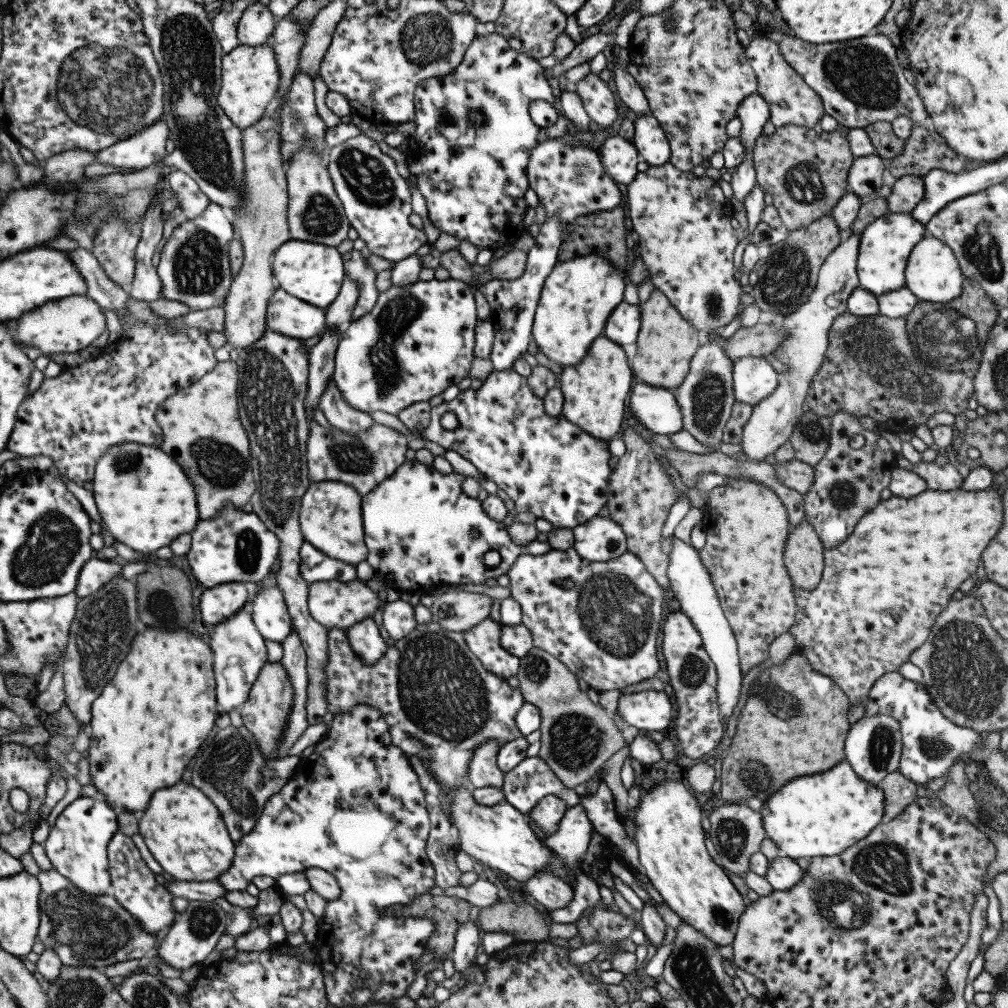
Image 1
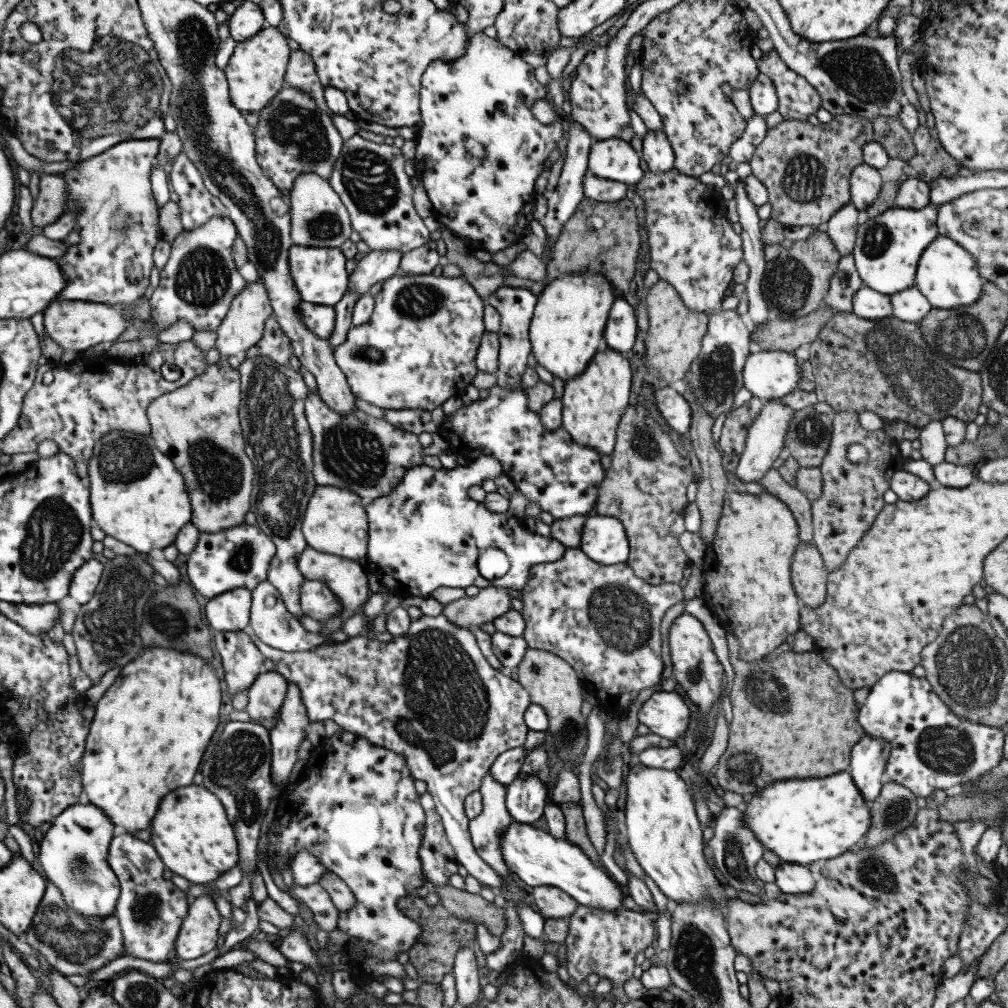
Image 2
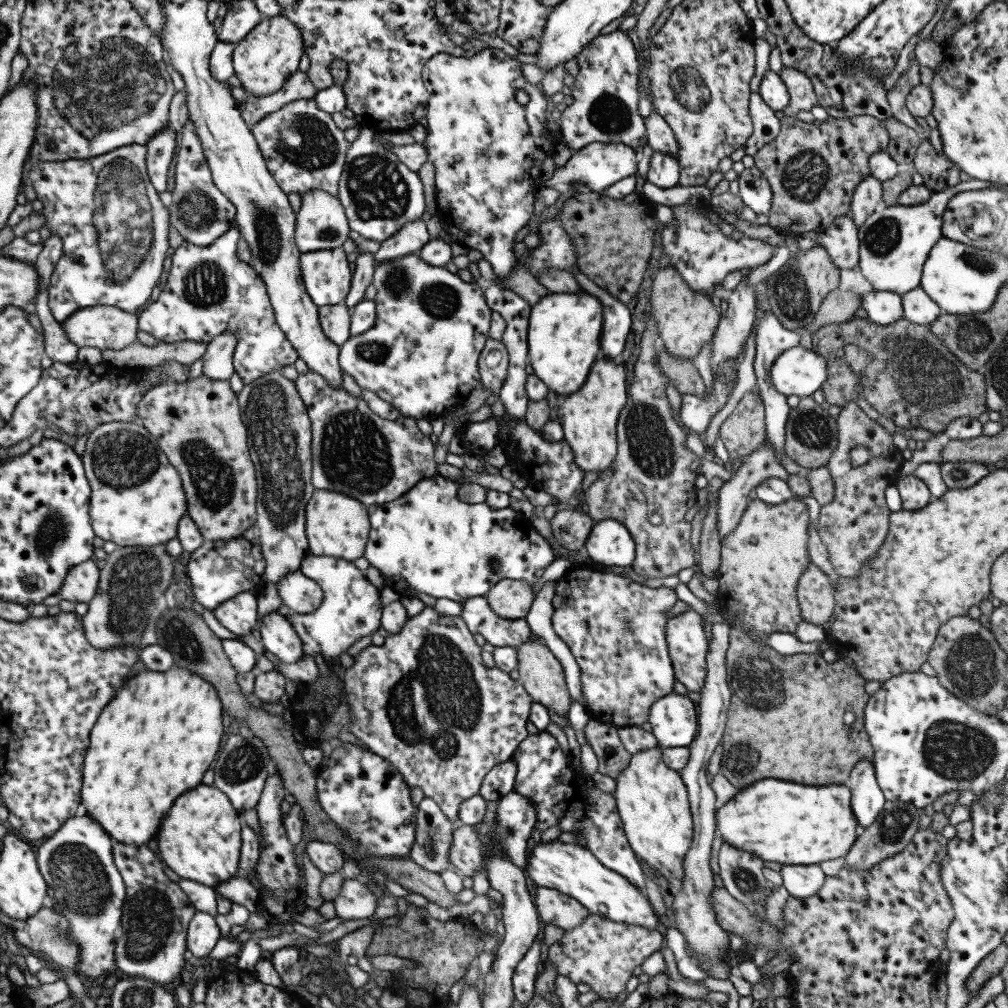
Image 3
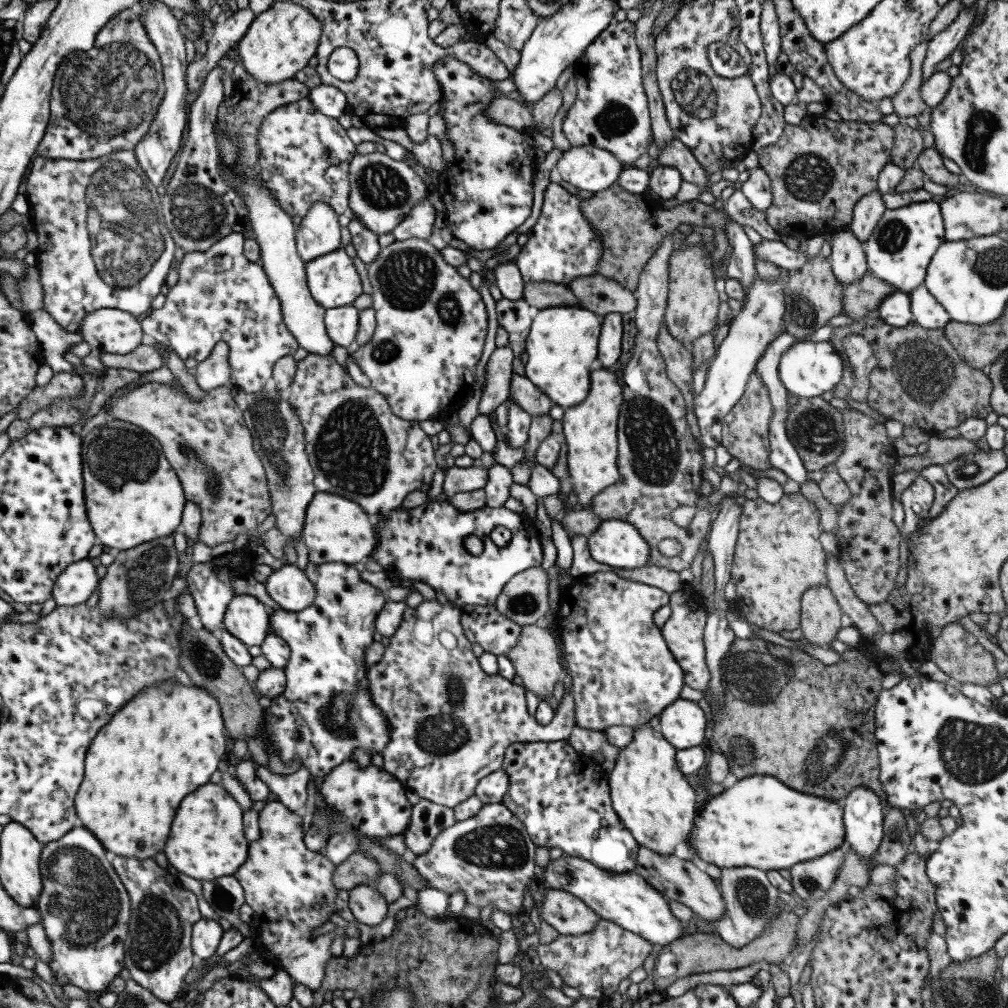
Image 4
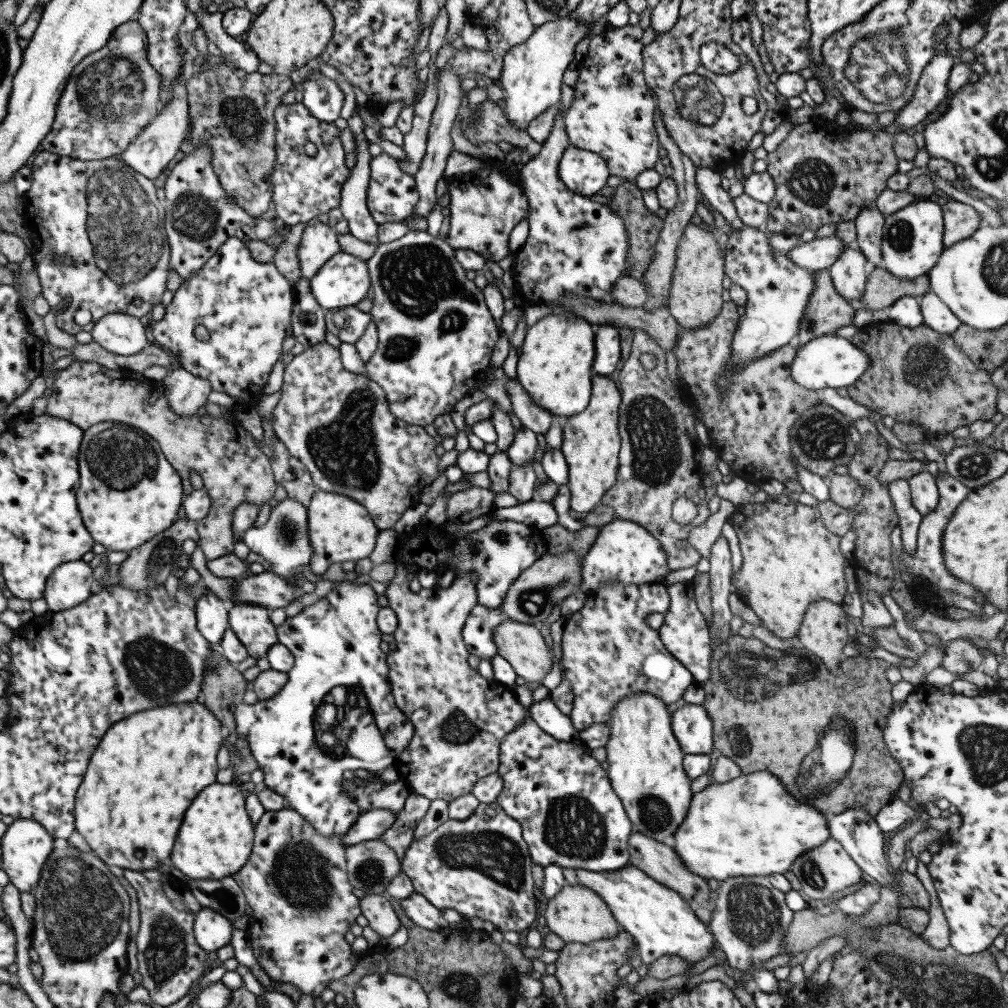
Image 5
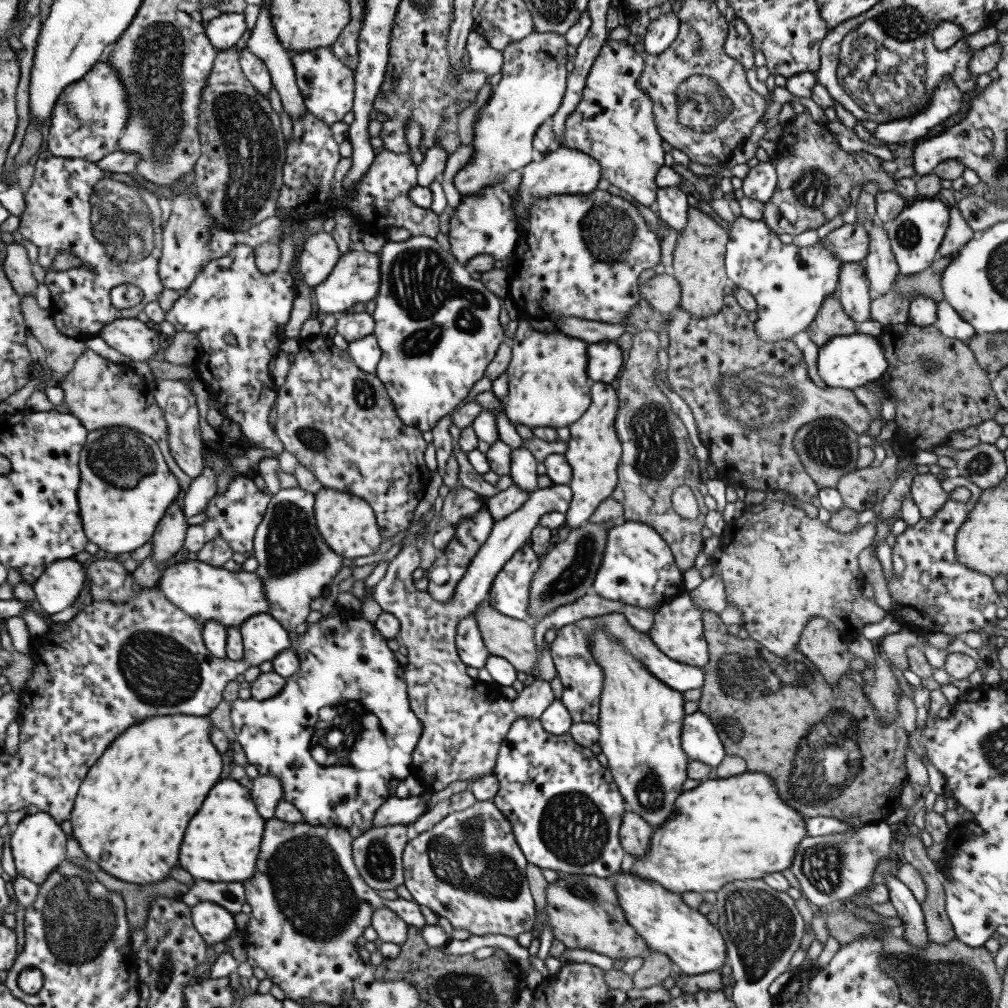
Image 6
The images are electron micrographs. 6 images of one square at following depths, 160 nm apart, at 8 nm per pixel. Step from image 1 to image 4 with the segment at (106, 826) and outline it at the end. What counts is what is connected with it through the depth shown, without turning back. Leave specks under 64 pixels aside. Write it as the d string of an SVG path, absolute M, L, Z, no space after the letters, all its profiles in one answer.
M76 826L65 832L61 838L44 843L38 860L39 872L41 873L41 893L39 893L37 901L33 906L40 912L41 924L50 944L52 955L48 966L53 973L54 979L58 978L59 983L57 984L59 986L60 984L73 984L73 986L77 986L77 988L81 988L81 990L87 993L101 993L106 991L107 984L109 984L115 976L118 976L119 971L124 968L123 943L128 931L127 923L130 915L130 900L128 899L128 894L122 886L119 877L115 874L111 863L105 859L105 852L104 846L89 832L89 830L83 826Z

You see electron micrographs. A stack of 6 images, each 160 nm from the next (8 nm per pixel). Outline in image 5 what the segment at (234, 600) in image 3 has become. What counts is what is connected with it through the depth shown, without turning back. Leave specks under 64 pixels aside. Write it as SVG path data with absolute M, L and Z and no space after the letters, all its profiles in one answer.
M233 603L228 623L249 657L265 658L267 650L277 644L275 626L270 622L269 611L249 603Z

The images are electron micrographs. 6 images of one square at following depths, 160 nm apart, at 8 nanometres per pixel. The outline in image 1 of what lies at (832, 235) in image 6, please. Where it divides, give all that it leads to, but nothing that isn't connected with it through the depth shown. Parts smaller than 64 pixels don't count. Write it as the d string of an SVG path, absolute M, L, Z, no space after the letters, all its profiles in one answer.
M670 163L663 166L650 166L624 186L625 198L629 207L628 220L637 233L638 252L641 262L648 273L648 279L655 289L662 292L675 310L700 335L706 336L714 328L727 326L737 313L737 304L742 288L738 283L738 274L733 267L733 248L740 240L729 221L732 218L730 200L723 196L716 180L704 176L694 176L691 171L677 170Z

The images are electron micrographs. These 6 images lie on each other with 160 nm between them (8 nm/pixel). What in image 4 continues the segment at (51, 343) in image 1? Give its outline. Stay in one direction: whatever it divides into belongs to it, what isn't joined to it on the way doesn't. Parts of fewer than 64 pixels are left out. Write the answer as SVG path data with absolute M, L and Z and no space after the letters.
M100 308L86 314L81 319L78 332L82 336L82 341L87 342L90 346L90 353L81 358L81 362L88 370L99 374L104 373L107 369L100 362L99 354L127 354L140 345L143 334L138 318L124 310L110 308Z

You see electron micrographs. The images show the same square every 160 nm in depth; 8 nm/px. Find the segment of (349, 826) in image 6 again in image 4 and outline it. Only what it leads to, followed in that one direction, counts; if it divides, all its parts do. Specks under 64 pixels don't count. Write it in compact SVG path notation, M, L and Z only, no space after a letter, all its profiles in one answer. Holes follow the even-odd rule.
M307 561L305 565L304 575L311 581L311 584L314 586L315 596L314 599L311 601L311 605L309 607L305 608L304 610L299 611L298 613L289 613L284 612L281 610L275 610L271 616L269 616L269 624L270 628L272 630L272 633L275 634L275 636L278 636L279 638L282 638L282 640L287 644L289 648L289 658L288 663L284 666L283 673L286 679L286 684L283 689L283 692L276 697L273 697L271 699L271 704L269 707L264 708L264 719L266 724L264 724L264 738L263 743L265 740L271 744L271 751L273 753L276 753L276 755L279 757L280 763L283 767L288 767L291 760L293 758L297 758L299 760L300 766L303 765L304 767L307 767L307 770L309 771L310 776L308 777L308 781L311 777L315 780L315 786L317 790L316 794L316 801L315 801L315 812L313 814L312 823L310 825L310 829L302 836L302 841L304 842L304 845L309 849L313 851L317 851L320 849L324 844L325 841L329 838L330 834L328 834L328 822L330 821L330 818L328 816L335 812L335 810L332 808L330 804L325 804L322 801L322 796L320 796L320 793L318 792L318 788L320 787L321 781L323 780L323 777L334 767L340 764L340 762L343 761L355 761L351 758L351 751L354 748L361 748L367 750L367 754L370 754L371 752L376 752L377 754L381 754L383 752L383 748L385 748L385 744L389 742L389 729L386 725L385 720L385 714L381 714L381 711L370 701L371 697L367 690L367 672L369 672L369 669L367 666L365 666L365 663L363 663L363 656L365 656L365 651L369 646L371 645L373 641L373 632L374 632L374 625L375 625L375 618L377 617L377 614L379 611L381 611L381 608L384 606L383 603L383 596L381 596L381 591L377 588L374 588L373 586L369 585L367 582L363 581L359 577L359 573L353 565L348 565L342 562L326 562L323 564L314 565L313 563L310 563ZM339 694L347 694L348 696L348 704L347 704L347 710L346 710L346 721L343 723L341 728L338 728L336 723L331 723L329 719L329 715L333 712L333 700L339 696ZM322 710L327 710L327 713L324 714L323 719L320 717L320 712Z

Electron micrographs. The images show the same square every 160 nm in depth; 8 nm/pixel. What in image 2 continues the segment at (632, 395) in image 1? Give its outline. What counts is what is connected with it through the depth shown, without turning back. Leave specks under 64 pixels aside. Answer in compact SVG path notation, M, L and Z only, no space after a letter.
M661 385L653 391L653 402L665 424L680 435L687 434L692 413L689 403L674 389Z

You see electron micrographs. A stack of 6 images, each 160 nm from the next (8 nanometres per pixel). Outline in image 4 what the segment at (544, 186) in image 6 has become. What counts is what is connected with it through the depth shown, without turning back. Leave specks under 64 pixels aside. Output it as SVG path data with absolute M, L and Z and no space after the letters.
M595 146L570 147L553 169L556 179L590 193L606 190L617 181L623 166L613 154Z

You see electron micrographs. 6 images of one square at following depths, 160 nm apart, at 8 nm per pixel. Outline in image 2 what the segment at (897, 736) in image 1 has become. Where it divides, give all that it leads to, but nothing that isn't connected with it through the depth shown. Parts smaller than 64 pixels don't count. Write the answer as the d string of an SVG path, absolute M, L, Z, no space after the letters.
M863 732L851 746L847 772L867 803L877 798L884 781L889 746Z

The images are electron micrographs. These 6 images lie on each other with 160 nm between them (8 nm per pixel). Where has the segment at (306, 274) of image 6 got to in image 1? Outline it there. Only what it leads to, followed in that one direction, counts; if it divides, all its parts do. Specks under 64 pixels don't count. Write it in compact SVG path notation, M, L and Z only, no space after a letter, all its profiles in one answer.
M309 146L297 149L289 158L284 170L288 198L286 221L291 239L335 247L347 238L349 226L325 164L325 156L317 156Z

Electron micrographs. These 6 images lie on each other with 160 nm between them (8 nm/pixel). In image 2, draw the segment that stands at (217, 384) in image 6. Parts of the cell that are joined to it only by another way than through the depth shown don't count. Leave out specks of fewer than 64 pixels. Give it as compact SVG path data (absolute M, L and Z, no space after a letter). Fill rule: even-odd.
M212 216L196 229L183 230L175 238L172 238L169 259L165 262L163 270L159 272L157 287L147 300L150 306L150 315L145 321L150 324L154 333L165 330L165 327L171 323L176 323L176 320L186 320L192 324L193 332L214 332L225 316L231 300L240 290L244 289L247 282L238 274L232 260L232 244L236 237L236 228L229 218ZM270 317L266 321L260 340L245 352L245 358L256 356L270 358L278 365L287 365L289 362L290 340L283 334L277 321Z

